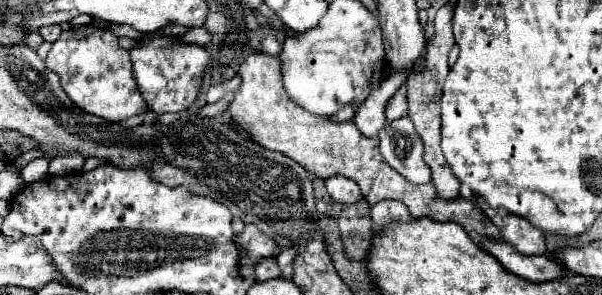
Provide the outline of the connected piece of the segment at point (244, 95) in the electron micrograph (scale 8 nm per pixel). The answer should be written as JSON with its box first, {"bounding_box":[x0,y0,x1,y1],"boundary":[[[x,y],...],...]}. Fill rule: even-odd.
{"bounding_box":[228,51,502,241],"boundary":[[[254,51],[248,55],[238,75],[242,77],[242,85],[236,91],[236,97],[230,103],[228,113],[232,115],[236,127],[248,131],[262,147],[270,151],[278,151],[286,157],[292,157],[296,163],[300,163],[304,169],[308,169],[320,179],[328,179],[330,175],[342,175],[356,181],[360,191],[364,193],[364,199],[370,205],[376,205],[382,199],[396,199],[408,207],[414,219],[428,217],[440,223],[452,221],[452,223],[460,223],[460,227],[466,233],[492,237],[496,241],[502,239],[500,229],[472,201],[464,197],[446,201],[438,197],[432,183],[414,185],[406,181],[402,175],[398,175],[382,159],[378,149],[378,139],[362,135],[358,127],[354,127],[352,121],[338,123],[338,121],[332,121],[332,117],[312,115],[306,109],[298,107],[284,91],[278,57],[268,57],[268,55],[262,55],[260,51]]]}

